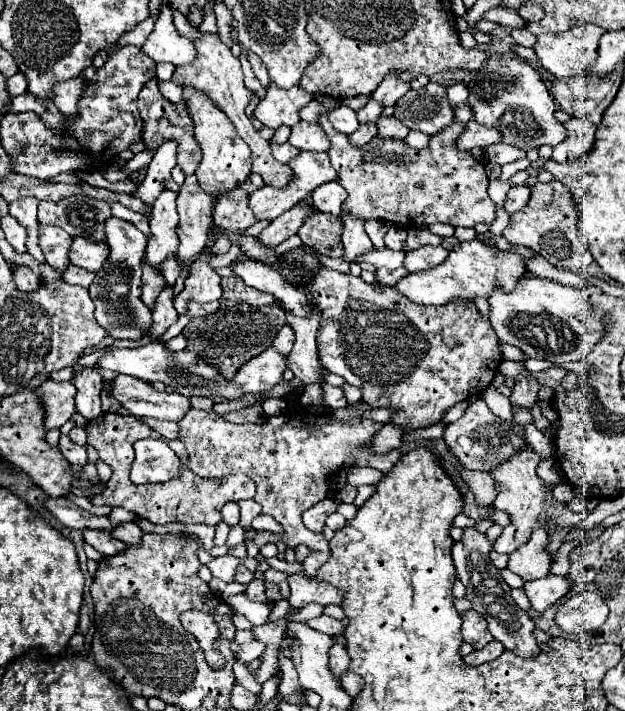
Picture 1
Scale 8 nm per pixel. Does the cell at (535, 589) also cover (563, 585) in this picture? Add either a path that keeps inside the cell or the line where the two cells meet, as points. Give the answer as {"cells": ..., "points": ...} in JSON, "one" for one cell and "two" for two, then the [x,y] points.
{"cells":"one","points":[[548,584]]}

